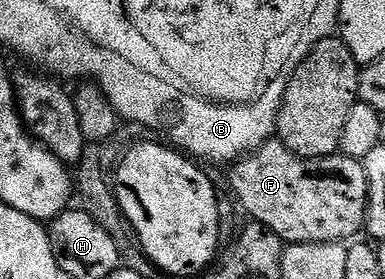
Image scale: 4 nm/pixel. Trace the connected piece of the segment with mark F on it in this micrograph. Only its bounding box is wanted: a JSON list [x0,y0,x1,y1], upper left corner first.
[229,139,367,245]

